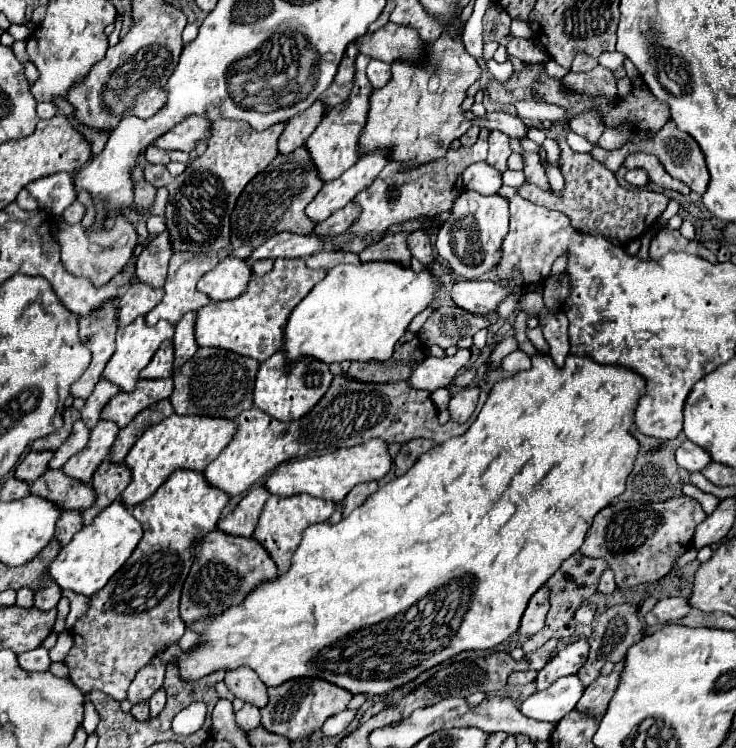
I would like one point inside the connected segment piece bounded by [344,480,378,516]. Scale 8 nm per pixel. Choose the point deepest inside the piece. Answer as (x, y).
(358, 496)

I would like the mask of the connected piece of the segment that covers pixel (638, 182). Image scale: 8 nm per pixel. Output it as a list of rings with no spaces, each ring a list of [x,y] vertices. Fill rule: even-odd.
[[[634,168],[626,172],[626,180],[634,186],[644,186],[648,182],[648,172],[644,168]]]

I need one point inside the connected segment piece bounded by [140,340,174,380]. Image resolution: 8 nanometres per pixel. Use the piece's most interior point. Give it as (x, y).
(160, 366)

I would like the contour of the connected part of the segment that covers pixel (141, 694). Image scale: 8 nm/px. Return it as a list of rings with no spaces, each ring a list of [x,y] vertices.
[[[152,658],[134,678],[134,682],[128,688],[128,700],[130,704],[140,704],[150,700],[150,696],[160,690],[160,684],[164,682],[164,670],[166,666],[158,660]]]

